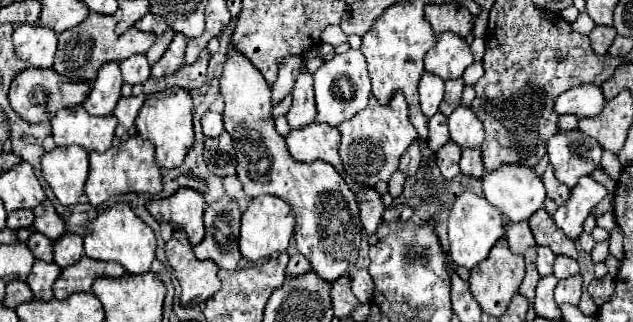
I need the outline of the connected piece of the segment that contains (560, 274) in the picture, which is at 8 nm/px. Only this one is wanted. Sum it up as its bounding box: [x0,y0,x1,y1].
[553,254,579,280]

